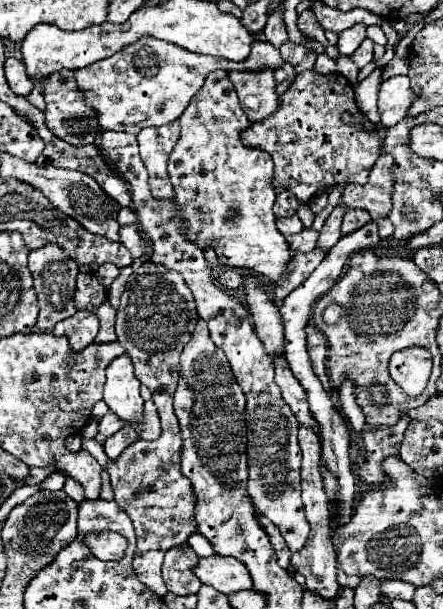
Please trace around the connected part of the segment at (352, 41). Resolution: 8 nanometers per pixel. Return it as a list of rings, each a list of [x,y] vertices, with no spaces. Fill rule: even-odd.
[[[353,25],[345,31],[341,31],[339,41],[337,41],[339,53],[341,55],[353,55],[363,39],[365,39],[365,25]]]

